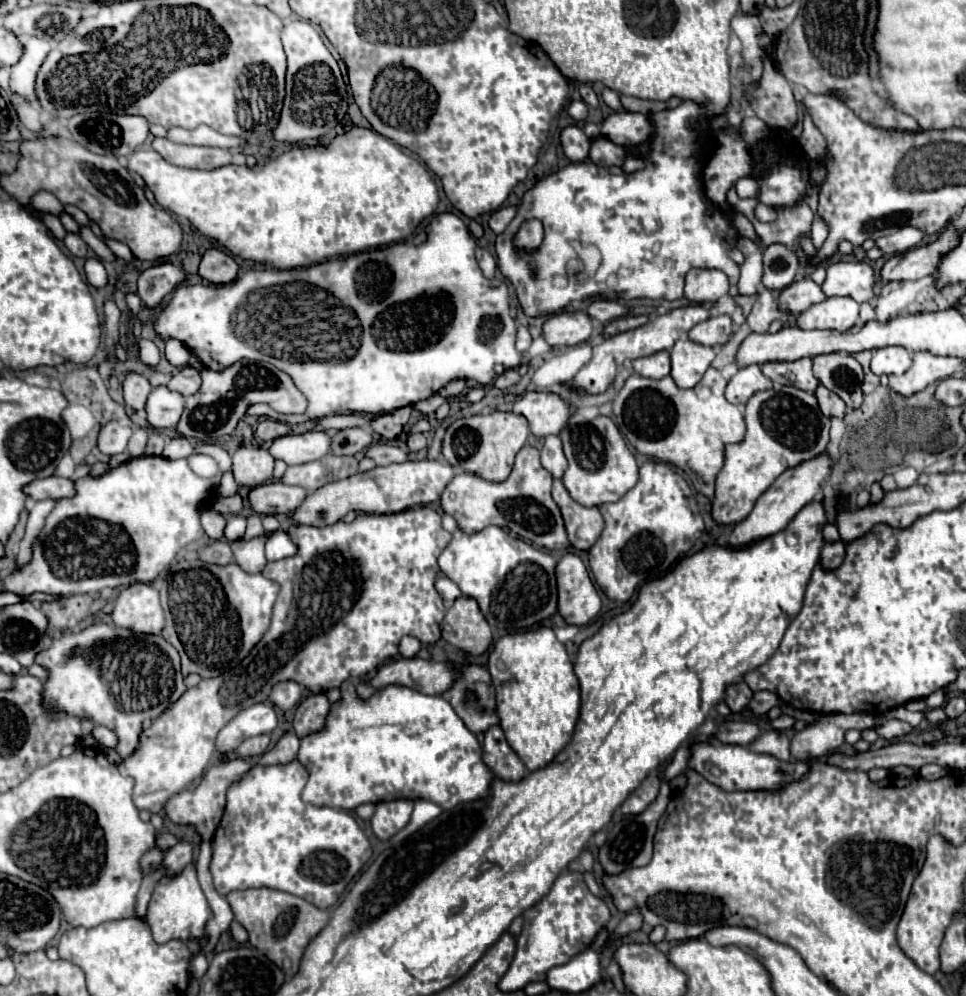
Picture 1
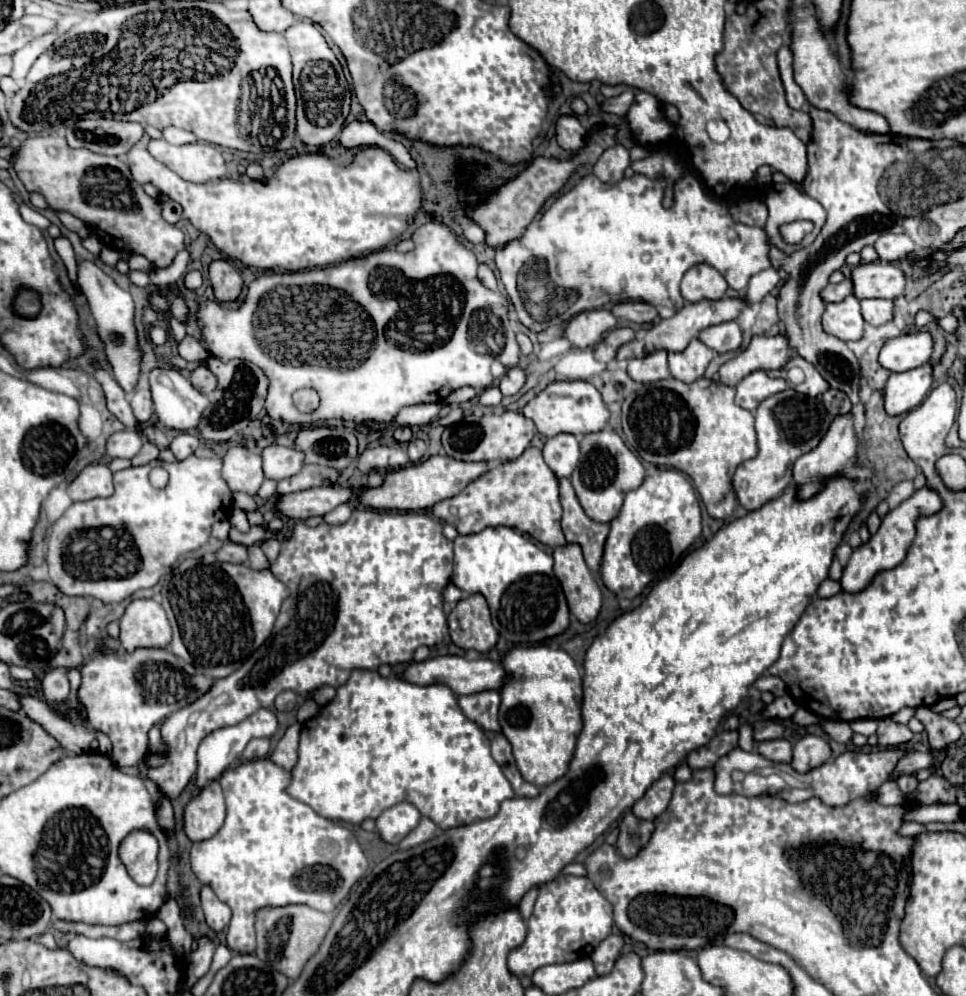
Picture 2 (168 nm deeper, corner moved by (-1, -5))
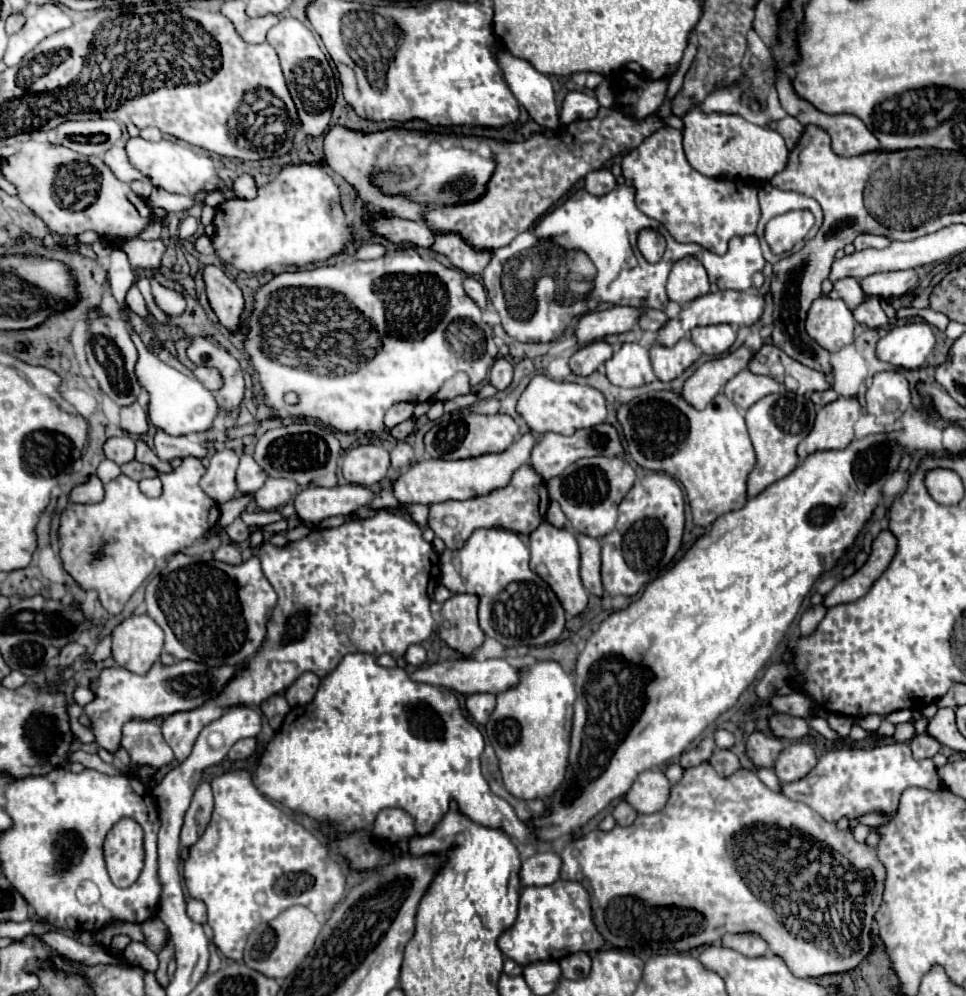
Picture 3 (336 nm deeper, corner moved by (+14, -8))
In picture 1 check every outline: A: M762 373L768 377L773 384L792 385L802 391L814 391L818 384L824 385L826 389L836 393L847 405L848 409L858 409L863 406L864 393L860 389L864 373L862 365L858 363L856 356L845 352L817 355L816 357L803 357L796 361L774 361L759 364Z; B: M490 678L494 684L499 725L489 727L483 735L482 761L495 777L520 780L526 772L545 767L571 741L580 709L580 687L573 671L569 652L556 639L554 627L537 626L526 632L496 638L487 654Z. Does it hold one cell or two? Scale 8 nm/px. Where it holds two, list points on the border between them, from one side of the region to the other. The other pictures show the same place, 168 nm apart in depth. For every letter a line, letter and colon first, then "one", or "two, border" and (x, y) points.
A: two, border (813, 358), (812, 373), (819, 383)
B: two, border (499, 725), (507, 744), (522, 761), (527, 771)

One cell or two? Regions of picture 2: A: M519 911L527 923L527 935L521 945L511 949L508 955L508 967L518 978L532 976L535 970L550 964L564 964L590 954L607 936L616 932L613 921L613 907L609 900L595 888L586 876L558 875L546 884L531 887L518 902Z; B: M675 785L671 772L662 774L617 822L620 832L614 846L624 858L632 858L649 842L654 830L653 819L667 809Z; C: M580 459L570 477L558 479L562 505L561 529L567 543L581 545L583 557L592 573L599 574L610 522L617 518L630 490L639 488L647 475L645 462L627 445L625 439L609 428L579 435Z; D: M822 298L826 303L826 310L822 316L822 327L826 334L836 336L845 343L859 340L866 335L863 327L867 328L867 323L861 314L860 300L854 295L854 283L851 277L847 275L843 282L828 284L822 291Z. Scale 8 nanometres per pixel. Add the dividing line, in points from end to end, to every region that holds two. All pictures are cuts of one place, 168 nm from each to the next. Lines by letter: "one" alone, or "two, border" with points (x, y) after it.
A: two, border (540, 885), (532, 911), (526, 920)
B: two, border (628, 810), (642, 819), (652, 821)
C: two, border (570, 477), (570, 484), (582, 509), (592, 519), (609, 525)
D: two, border (853, 295), (851, 294), (841, 301), (826, 303)

